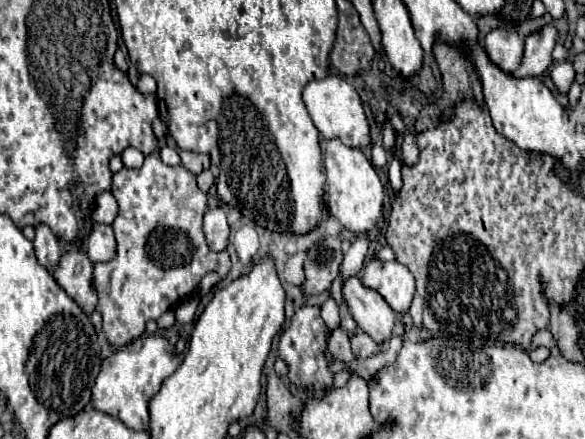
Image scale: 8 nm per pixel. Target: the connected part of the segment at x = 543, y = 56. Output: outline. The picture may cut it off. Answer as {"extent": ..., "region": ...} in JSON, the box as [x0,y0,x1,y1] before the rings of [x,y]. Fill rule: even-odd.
{"extent":[513,25,557,77],"region":[[[547,25],[535,33],[531,33],[525,39],[525,53],[521,59],[521,65],[513,71],[515,77],[539,77],[543,75],[553,59],[551,51],[557,41],[557,29],[553,25]]]}

